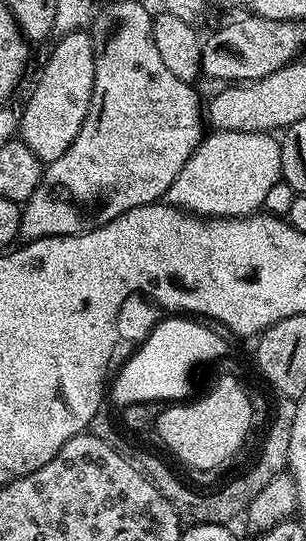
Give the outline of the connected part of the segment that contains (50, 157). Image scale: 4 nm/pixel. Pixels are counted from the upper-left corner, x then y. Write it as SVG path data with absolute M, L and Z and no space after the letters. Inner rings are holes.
M90 31L68 32L58 39L39 72L39 81L27 105L19 112L18 139L23 140L44 165L61 158L61 154L73 146L73 138L77 138L85 114L89 114L89 98L93 94L95 51Z

